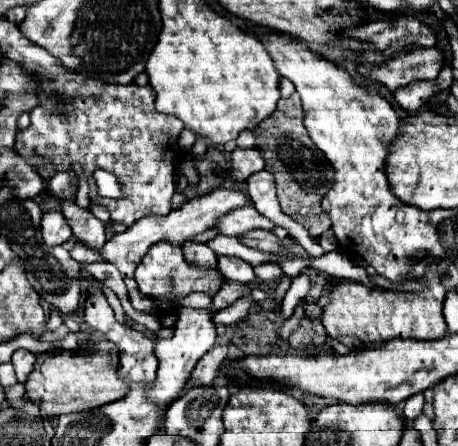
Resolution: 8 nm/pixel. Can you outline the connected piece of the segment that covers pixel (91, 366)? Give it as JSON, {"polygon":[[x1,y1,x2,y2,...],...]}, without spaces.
{"polygon":[[51,350,47,354,39,354,35,370,25,382,25,390,27,396,39,404,41,414,47,418,67,412,89,412,127,394,129,386,119,378,117,366,119,352,111,354,107,350]]}

